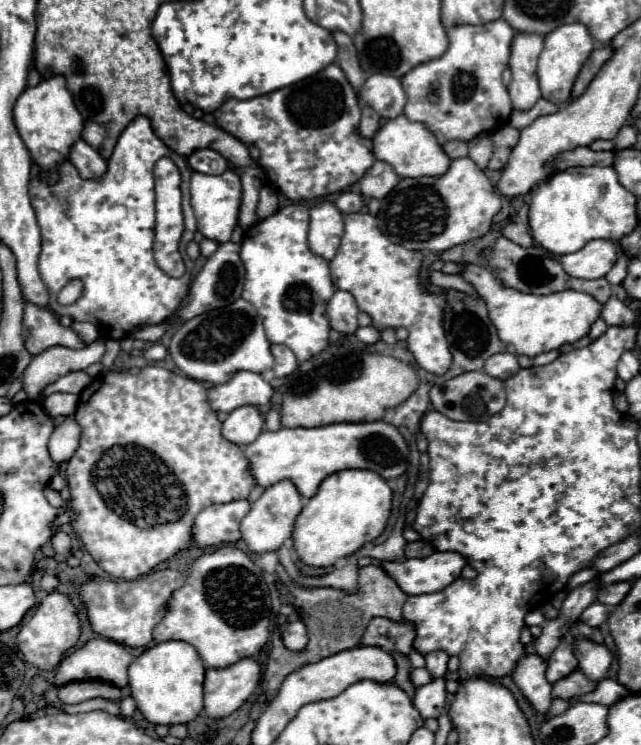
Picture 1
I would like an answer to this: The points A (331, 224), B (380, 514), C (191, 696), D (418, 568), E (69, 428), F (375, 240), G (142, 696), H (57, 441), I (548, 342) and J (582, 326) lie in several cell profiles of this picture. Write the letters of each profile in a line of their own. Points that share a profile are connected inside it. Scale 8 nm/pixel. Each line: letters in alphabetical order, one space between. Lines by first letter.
A
B
C G
D
E H
F
I J

